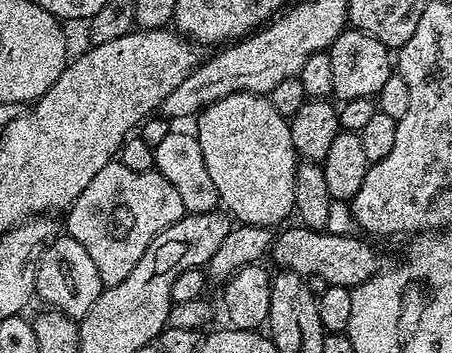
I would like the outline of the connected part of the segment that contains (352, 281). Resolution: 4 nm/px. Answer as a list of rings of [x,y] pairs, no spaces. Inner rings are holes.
[[[303,225],[295,226],[285,226],[273,238],[270,259],[277,263],[275,266],[279,270],[293,271],[305,277],[312,274],[321,276],[326,279],[330,287],[349,289],[362,285],[381,271],[379,253],[366,240],[356,239],[355,234],[330,235],[327,230],[312,231]]]

